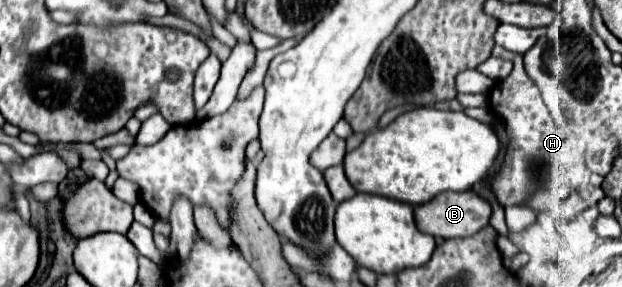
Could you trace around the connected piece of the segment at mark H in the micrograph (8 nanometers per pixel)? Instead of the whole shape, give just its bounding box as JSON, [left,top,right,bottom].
[488,46,596,212]

